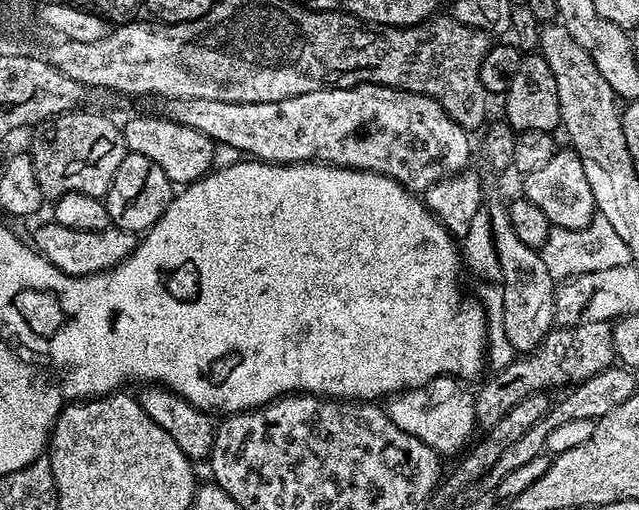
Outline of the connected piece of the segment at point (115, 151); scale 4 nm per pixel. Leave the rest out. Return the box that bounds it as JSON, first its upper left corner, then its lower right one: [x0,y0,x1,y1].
[29,110,128,197]

